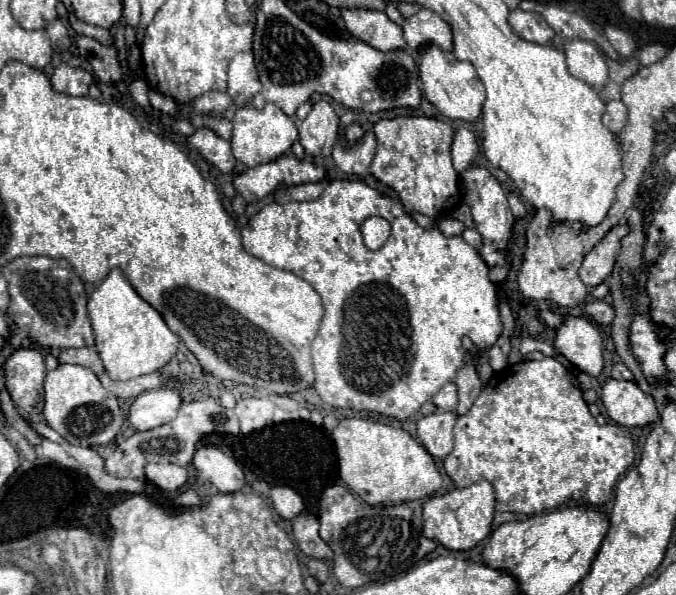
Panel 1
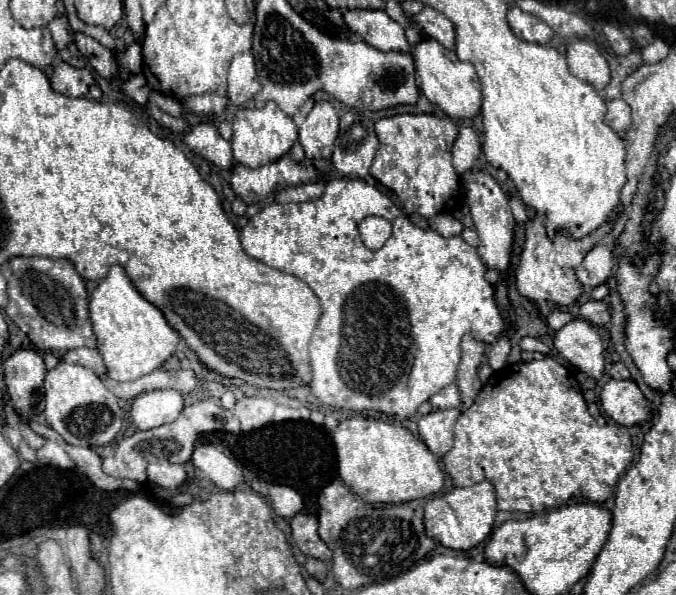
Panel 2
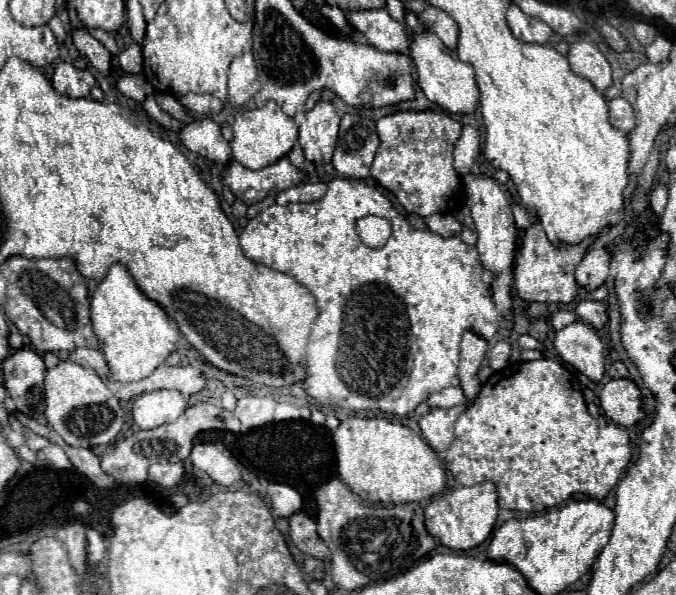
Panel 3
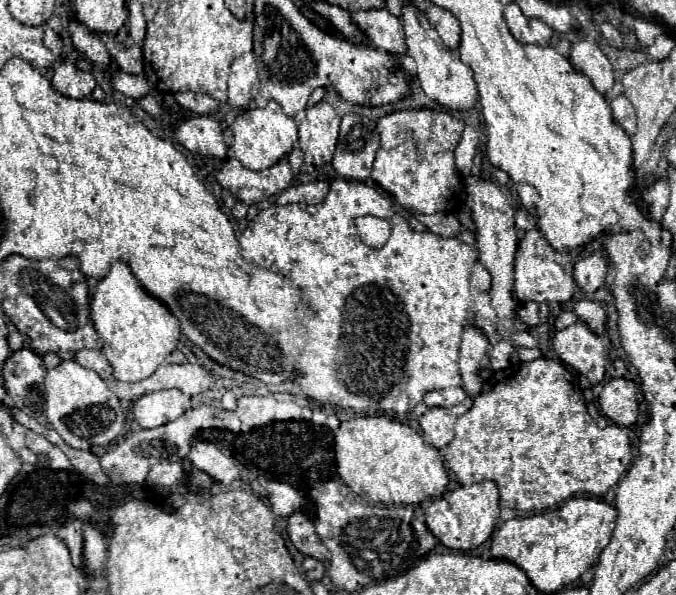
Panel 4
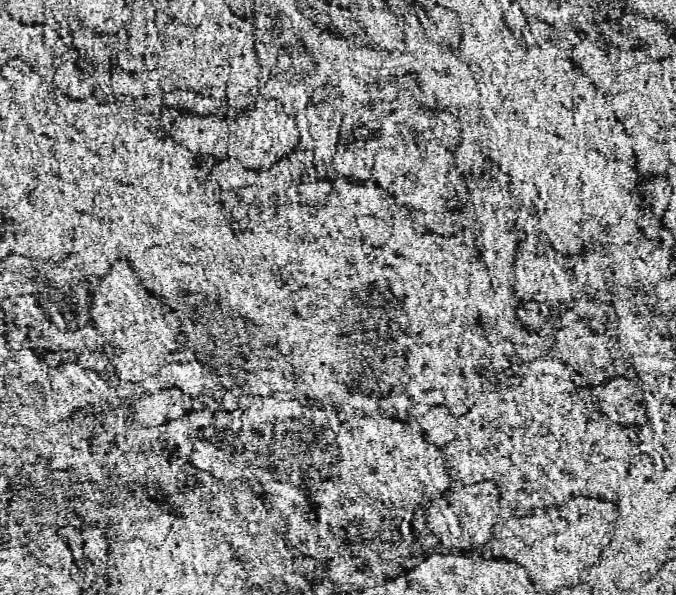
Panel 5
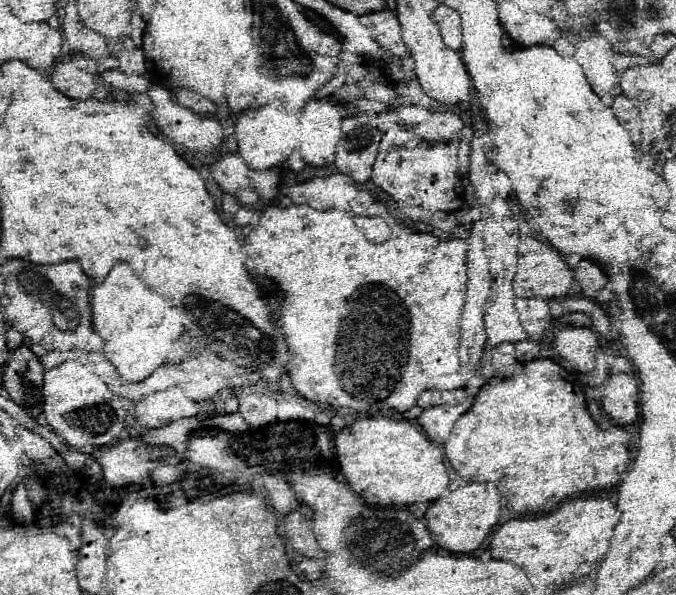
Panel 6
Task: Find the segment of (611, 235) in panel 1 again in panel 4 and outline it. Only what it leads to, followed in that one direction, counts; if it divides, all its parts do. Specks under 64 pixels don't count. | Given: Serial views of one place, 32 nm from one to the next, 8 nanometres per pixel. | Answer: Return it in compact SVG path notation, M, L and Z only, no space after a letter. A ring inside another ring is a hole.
M600 250L588 252L574 264L574 282L588 296L592 296L600 288L606 288L606 278L608 268L604 264L604 256Z

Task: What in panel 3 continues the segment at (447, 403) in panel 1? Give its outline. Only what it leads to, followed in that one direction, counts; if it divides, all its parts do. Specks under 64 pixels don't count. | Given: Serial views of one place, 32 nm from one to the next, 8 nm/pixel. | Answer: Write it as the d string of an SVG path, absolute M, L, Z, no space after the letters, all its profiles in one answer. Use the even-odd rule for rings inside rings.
M444 388L444 390L440 390L440 392L434 392L434 394L430 394L428 398L426 398L426 404L430 406L430 408L452 408L452 406L456 406L456 404L464 404L464 392L462 392L462 388Z

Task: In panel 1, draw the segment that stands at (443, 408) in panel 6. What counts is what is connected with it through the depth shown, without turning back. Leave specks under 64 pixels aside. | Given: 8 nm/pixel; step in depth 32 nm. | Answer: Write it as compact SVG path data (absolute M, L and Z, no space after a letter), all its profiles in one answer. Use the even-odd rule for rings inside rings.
M434 412L418 420L418 440L422 446L438 460L452 452L452 428L458 414L452 412Z

